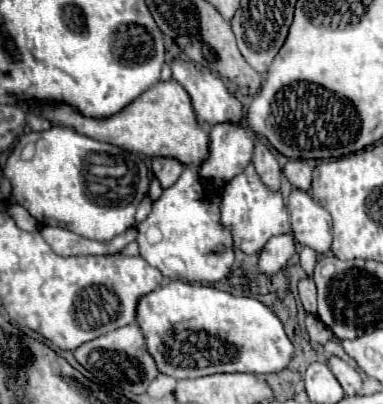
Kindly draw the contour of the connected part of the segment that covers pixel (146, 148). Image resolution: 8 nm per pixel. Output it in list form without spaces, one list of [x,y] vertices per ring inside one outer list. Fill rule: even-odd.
[[[159,81],[145,89],[135,101],[131,101],[125,109],[111,117],[87,117],[79,113],[69,103],[49,103],[49,101],[27,101],[27,107],[35,113],[45,117],[53,125],[69,127],[85,137],[105,141],[117,145],[131,153],[141,153],[147,157],[175,157],[181,163],[195,163],[199,165],[207,157],[209,145],[209,131],[205,131],[193,113],[191,99],[187,91],[177,81]]]

